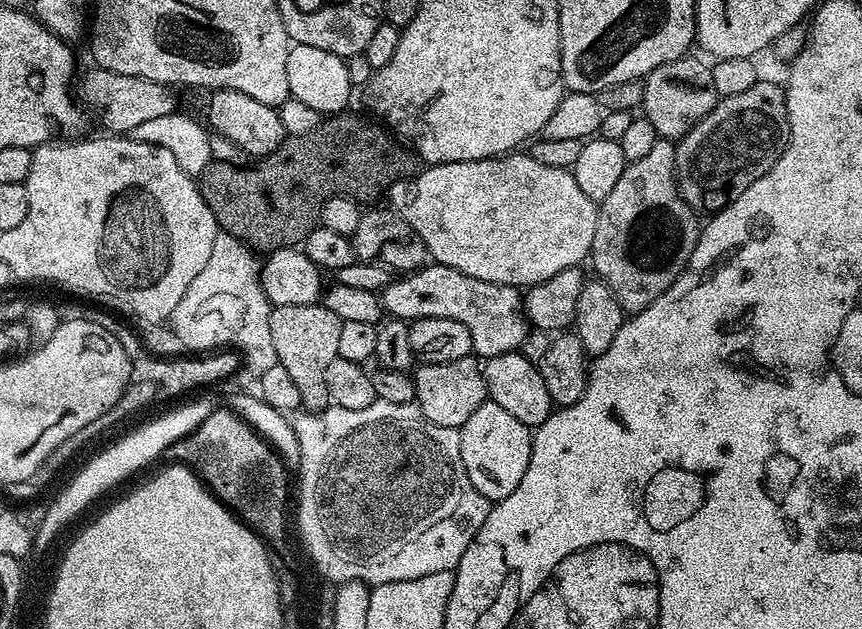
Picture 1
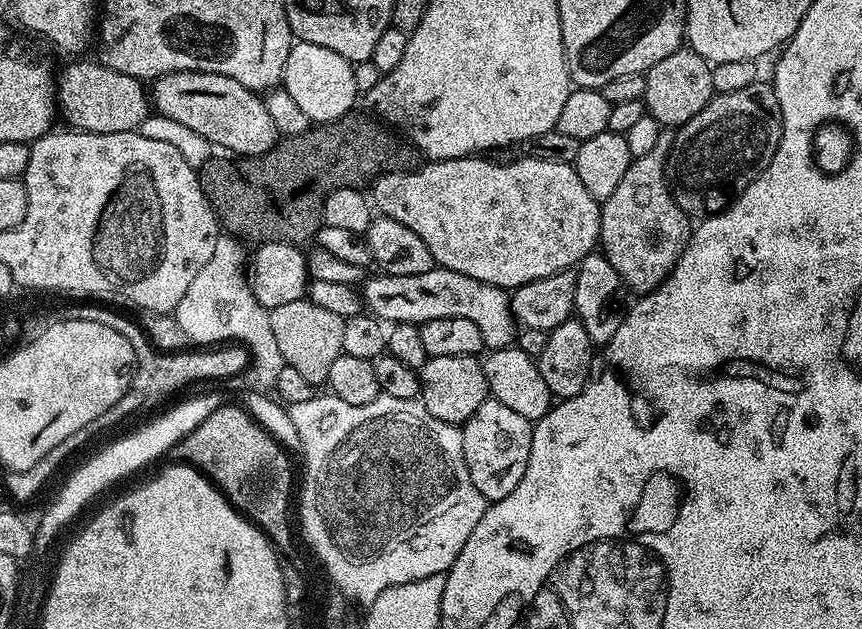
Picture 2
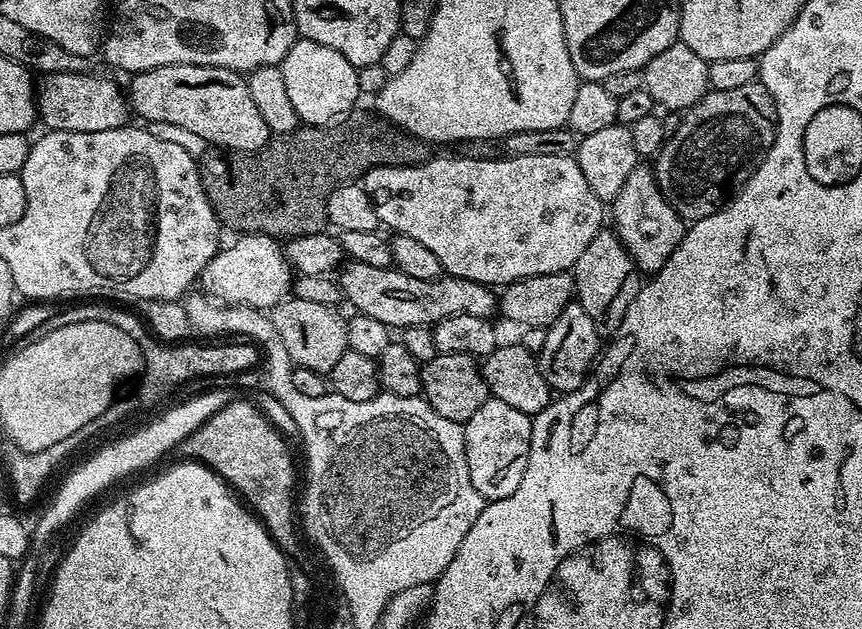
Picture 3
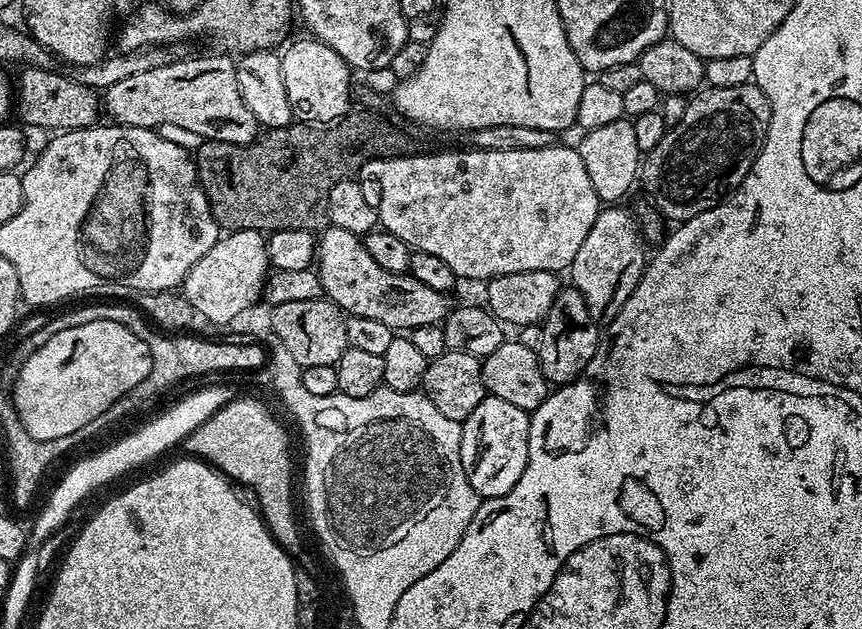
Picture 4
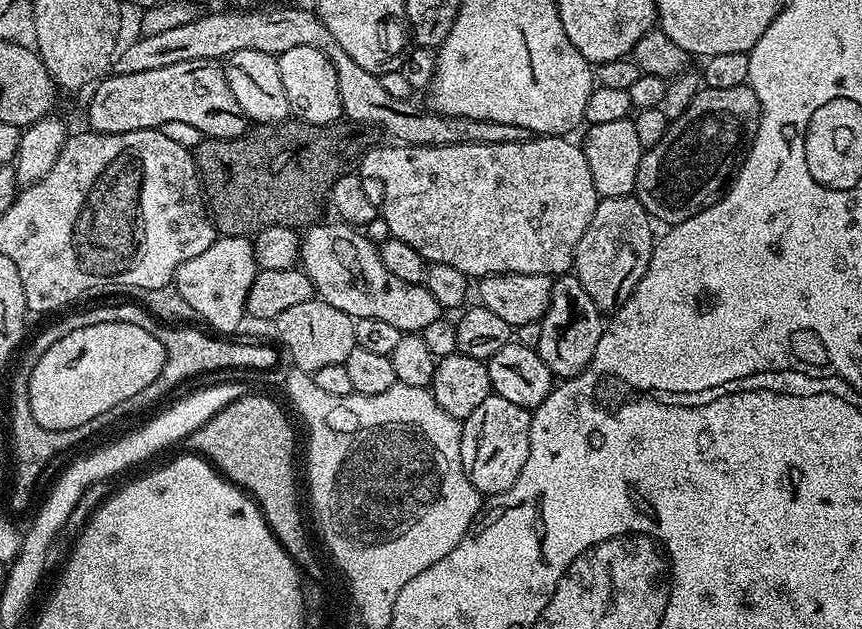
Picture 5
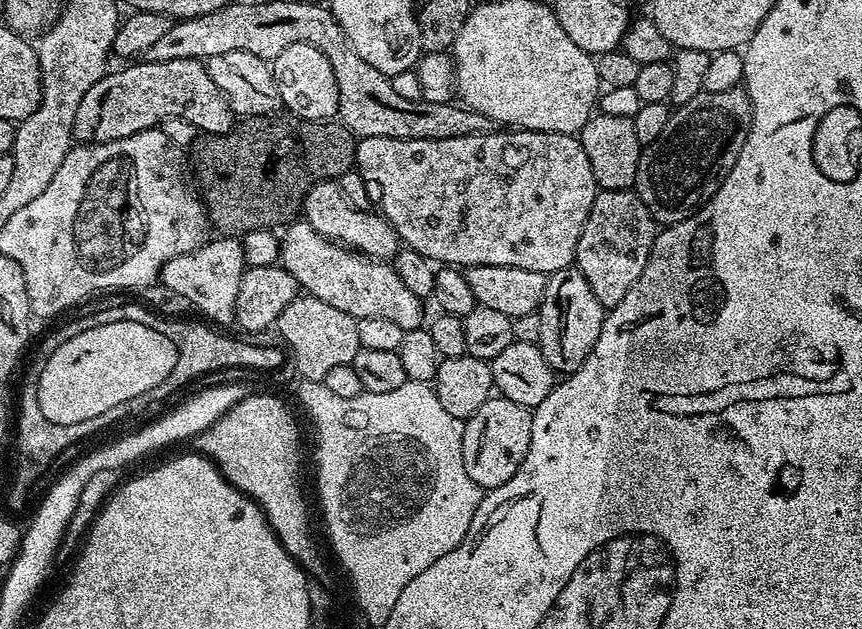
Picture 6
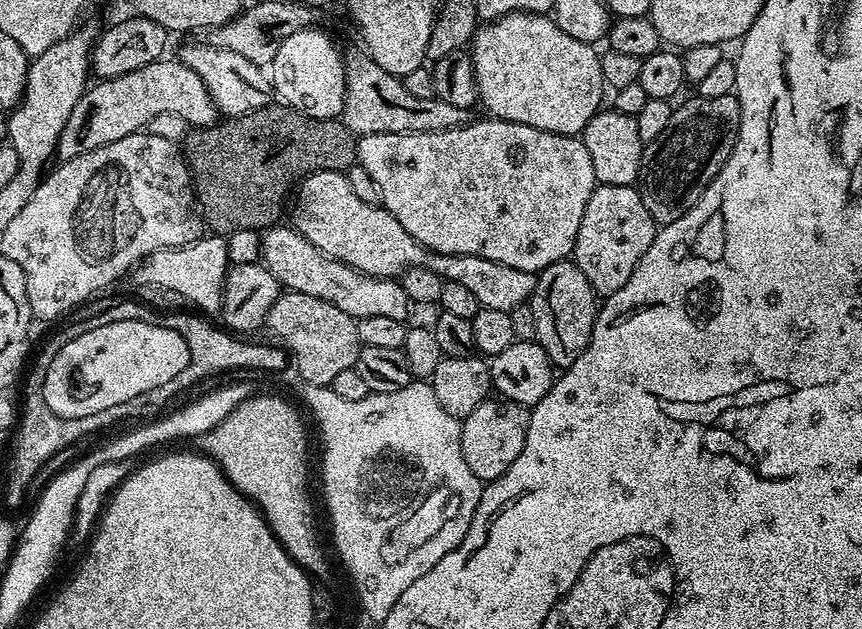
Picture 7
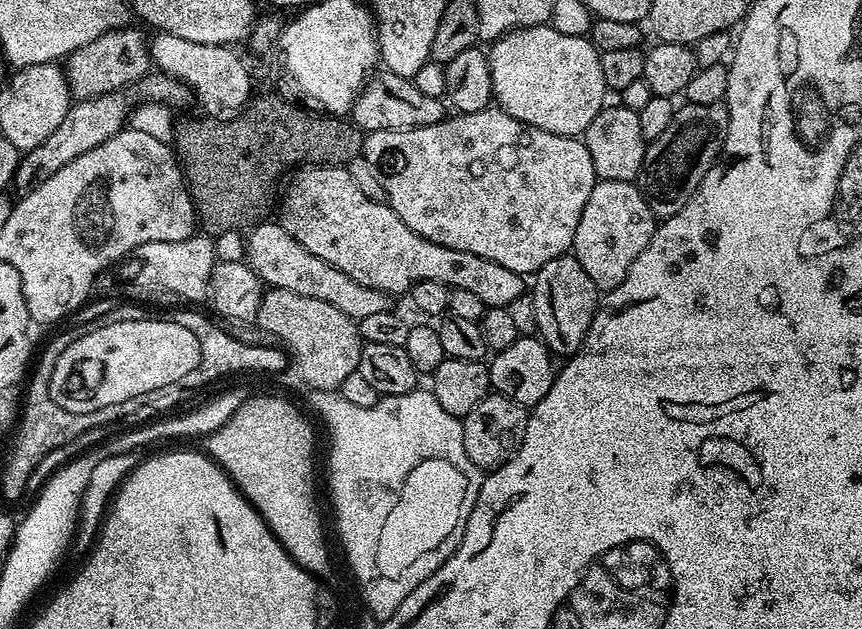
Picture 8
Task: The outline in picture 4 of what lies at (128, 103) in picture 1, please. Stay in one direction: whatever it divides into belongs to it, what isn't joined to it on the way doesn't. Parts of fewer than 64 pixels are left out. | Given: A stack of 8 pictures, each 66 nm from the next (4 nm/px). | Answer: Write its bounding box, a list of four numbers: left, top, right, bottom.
[14,68,102,132]

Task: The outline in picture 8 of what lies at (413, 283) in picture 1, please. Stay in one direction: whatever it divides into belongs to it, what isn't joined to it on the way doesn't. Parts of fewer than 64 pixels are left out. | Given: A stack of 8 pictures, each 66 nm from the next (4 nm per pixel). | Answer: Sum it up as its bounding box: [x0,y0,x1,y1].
[246,222,390,322]

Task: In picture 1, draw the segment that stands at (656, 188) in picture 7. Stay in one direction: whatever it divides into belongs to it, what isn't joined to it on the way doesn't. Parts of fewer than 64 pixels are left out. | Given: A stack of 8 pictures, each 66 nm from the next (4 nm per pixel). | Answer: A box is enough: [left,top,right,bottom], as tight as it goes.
[676,78,788,214]

